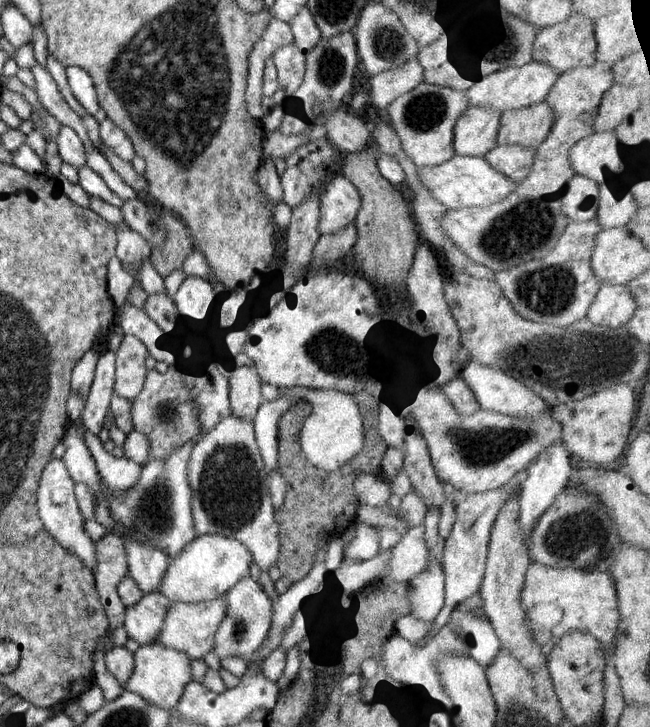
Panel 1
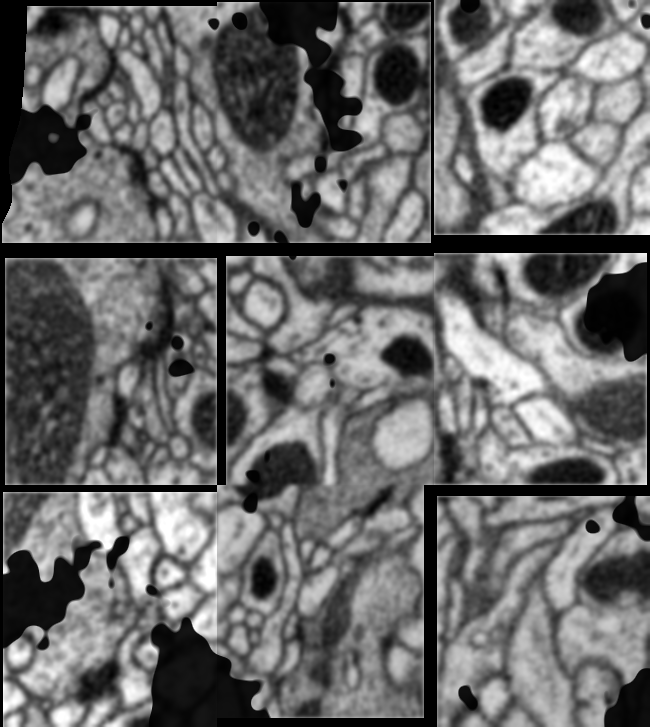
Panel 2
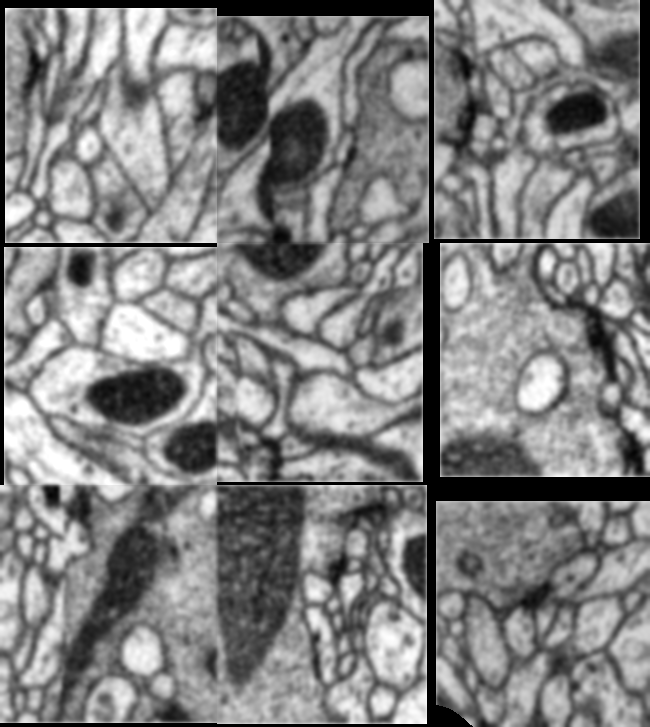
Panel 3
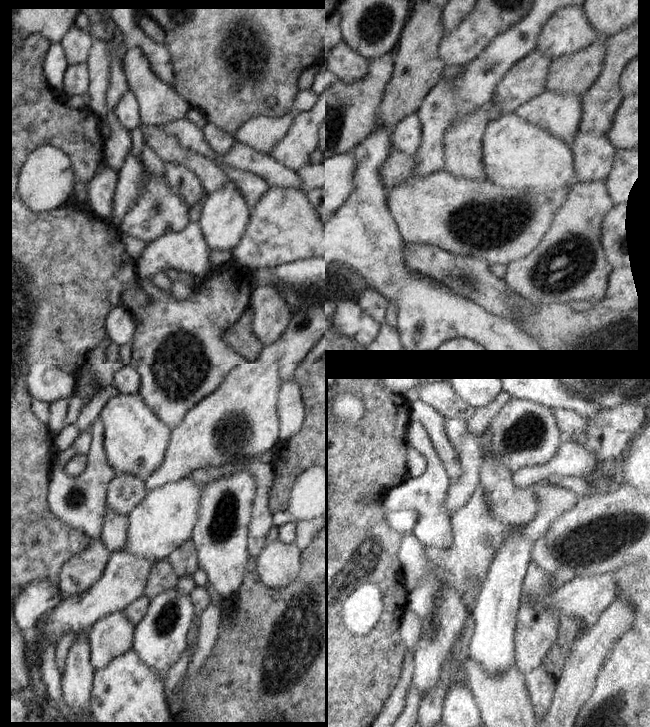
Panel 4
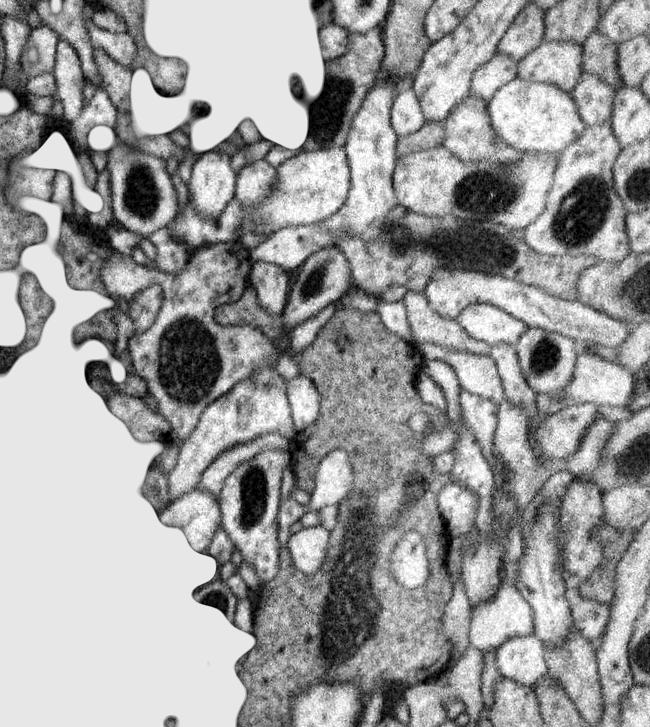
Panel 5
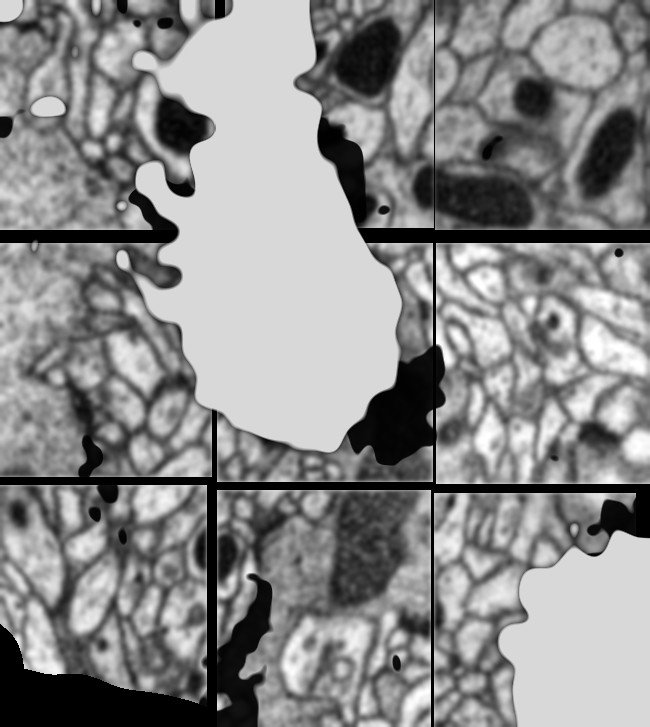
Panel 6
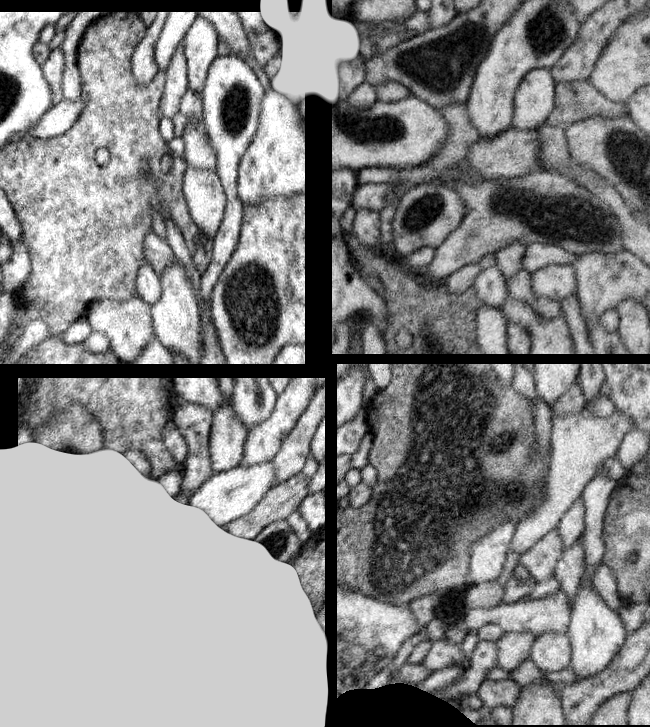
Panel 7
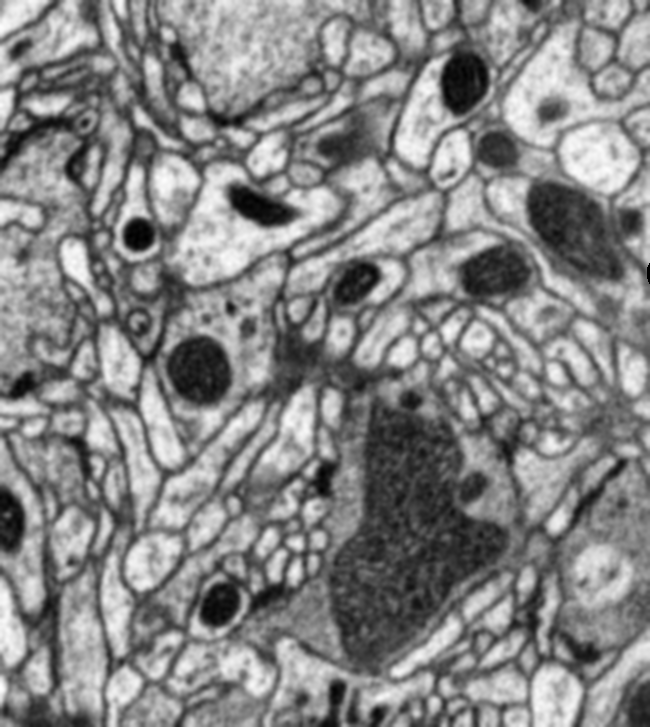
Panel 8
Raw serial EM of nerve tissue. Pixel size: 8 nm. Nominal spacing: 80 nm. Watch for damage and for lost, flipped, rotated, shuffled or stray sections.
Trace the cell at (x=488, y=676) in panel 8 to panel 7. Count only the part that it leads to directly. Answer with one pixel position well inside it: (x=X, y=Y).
(x=534, y=616)

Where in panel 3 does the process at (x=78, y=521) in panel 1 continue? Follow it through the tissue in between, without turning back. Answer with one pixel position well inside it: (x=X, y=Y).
(x=319, y=623)

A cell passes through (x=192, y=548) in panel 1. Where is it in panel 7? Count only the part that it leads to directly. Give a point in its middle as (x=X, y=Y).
(x=226, y=497)

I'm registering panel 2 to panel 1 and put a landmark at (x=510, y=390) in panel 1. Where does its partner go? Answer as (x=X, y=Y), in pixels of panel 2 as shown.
(x=567, y=429)

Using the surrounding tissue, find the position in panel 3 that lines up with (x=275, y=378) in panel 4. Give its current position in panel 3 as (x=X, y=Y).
(x=338, y=74)

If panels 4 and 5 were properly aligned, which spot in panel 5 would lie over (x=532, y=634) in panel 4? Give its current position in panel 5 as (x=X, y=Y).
(x=578, y=564)

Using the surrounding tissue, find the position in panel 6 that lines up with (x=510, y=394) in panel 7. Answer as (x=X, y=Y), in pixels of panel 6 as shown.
(x=458, y=373)

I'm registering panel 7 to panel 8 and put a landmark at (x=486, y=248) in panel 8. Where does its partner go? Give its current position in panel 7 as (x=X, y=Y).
(x=566, y=190)

